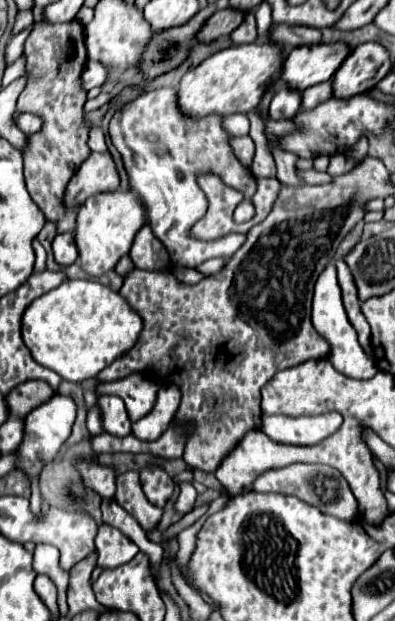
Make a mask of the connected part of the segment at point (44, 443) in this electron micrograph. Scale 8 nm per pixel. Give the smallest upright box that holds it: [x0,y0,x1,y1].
[16,394,76,516]

